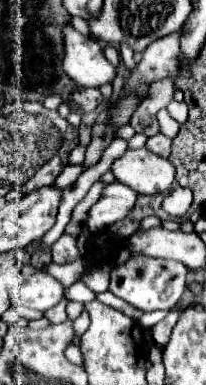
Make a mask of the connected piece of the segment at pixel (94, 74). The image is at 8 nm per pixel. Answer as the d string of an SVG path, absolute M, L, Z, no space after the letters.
M73 27L65 29L65 59L63 59L63 69L81 87L101 87L105 83L113 83L113 79L117 77L117 69L105 59L101 45L95 39L91 39L91 37L83 37Z

